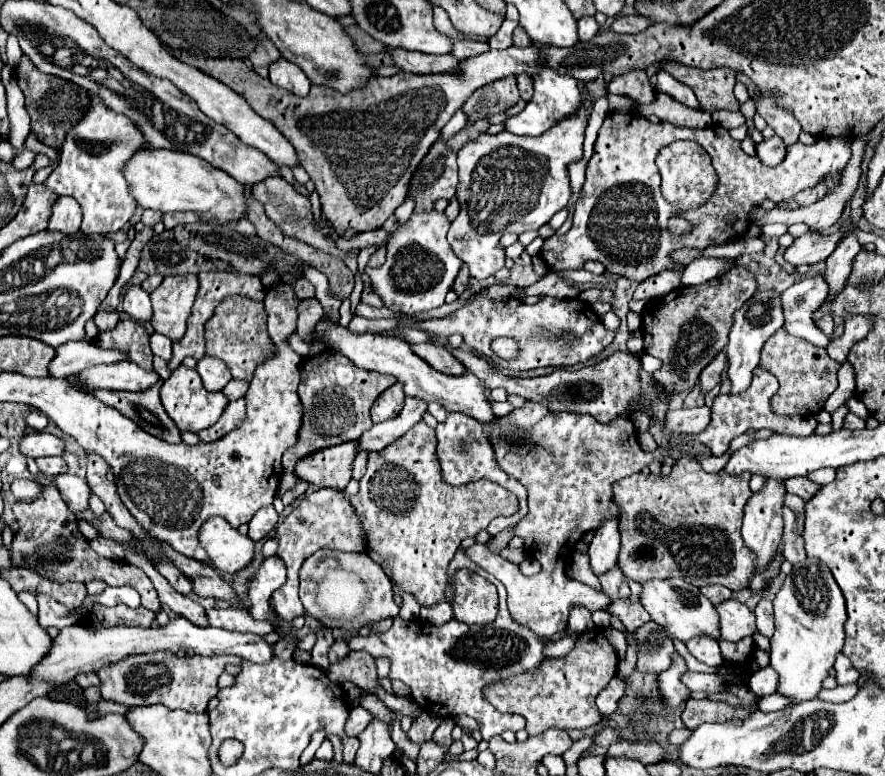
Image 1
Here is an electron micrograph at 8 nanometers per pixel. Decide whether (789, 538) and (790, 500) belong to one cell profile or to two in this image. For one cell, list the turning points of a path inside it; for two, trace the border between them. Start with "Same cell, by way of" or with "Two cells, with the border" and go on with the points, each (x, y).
Two cells, with the border (785, 507), (788, 510), (795, 512), (796, 534), (802, 535)

